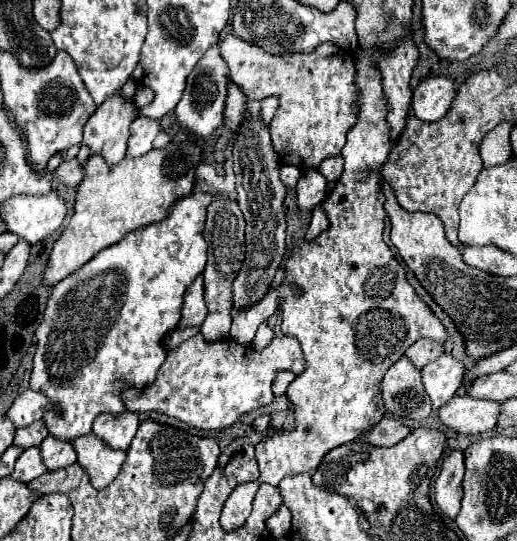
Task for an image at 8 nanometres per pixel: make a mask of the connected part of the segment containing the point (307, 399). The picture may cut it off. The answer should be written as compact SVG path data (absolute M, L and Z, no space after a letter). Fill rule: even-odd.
M360 56L356 68L358 68L356 84L360 86L360 98L358 98L360 114L356 126L348 132L348 140L342 148L344 172L336 182L336 186L332 188L332 192L320 202L322 210L328 216L330 226L312 242L300 242L300 246L294 246L292 256L286 262L286 278L283 283L269 290L252 308L240 312L232 320L230 328L230 339L240 344L251 344L258 327L281 306L282 330L288 336L296 336L304 352L306 368L304 372L300 372L300 376L294 378L294 382L286 390L288 400L294 404L294 422L296 422L294 430L278 430L266 436L264 440L260 440L256 446L256 460L262 474L260 480L270 482L272 486L276 486L284 476L294 476L302 472L314 474L322 456L328 450L352 442L360 434L368 432L384 416L380 380L384 372L404 354L408 344L414 344L420 338L430 338L444 344L448 338L444 324L434 316L428 304L414 292L414 288L406 280L404 268L398 264L398 260L392 256L392 250L382 240L386 212L382 208L384 196L380 192L380 180L376 178L376 174L370 174L364 180L364 172L380 168L380 164L384 164L386 154L390 150L386 100L380 84L380 72L370 62L370 58ZM293 285L300 288L299 294L293 291Z

